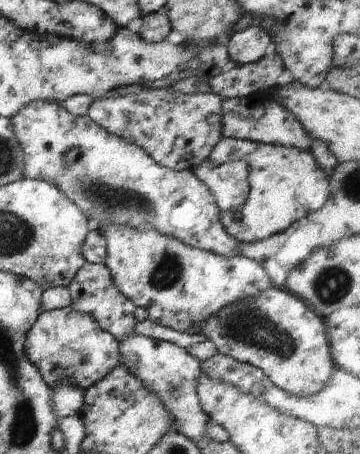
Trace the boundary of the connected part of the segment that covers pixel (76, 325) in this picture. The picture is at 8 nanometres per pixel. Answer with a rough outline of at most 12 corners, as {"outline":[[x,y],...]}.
{"outline":[[71,306],[42,311],[24,353],[51,390],[87,390],[119,341]]}

